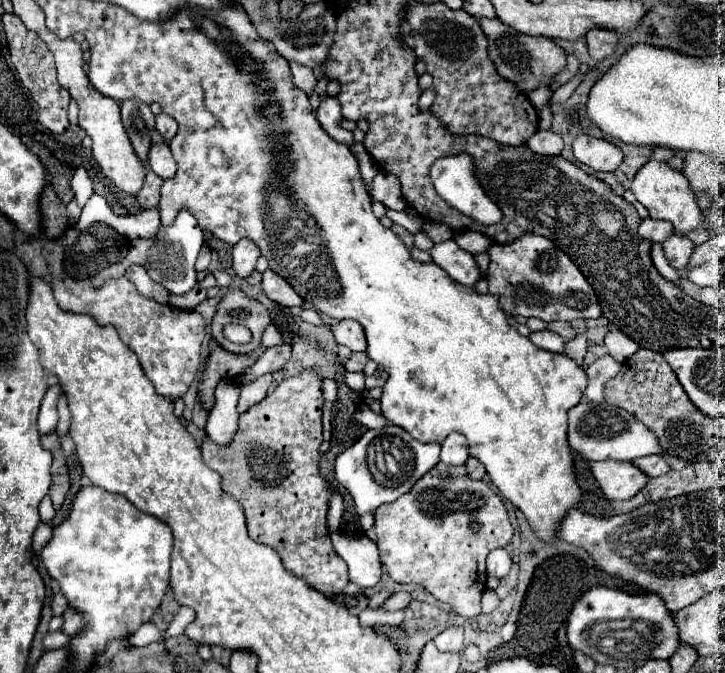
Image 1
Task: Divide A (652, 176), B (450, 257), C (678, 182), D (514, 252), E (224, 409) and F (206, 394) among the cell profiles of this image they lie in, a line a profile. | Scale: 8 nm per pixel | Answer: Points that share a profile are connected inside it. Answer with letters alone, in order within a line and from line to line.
A C
B
D
E
F

